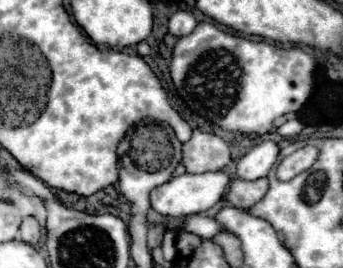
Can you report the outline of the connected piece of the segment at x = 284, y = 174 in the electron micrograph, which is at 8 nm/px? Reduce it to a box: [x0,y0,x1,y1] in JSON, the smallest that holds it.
[278,147,318,181]

